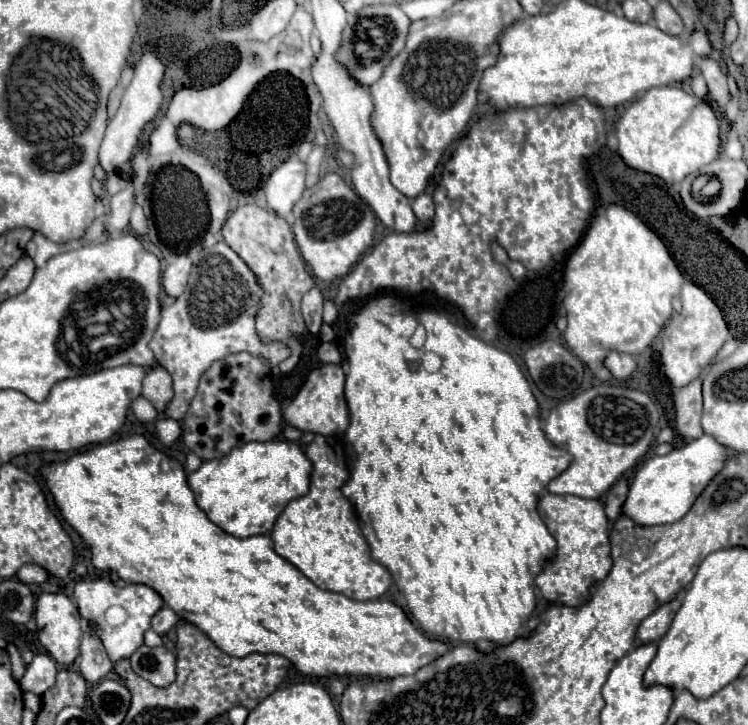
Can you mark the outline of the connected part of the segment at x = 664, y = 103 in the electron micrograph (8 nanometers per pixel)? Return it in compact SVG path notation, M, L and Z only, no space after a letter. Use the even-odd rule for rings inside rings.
M677 86L651 88L641 98L631 102L625 108L625 112L621 114L621 118L617 120L615 134L619 140L619 156L625 160L627 166L631 166L639 172L659 176L661 180L665 180L669 184L679 184L685 176L689 176L689 174L697 172L701 166L713 162L719 156L719 144L721 144L719 120L717 120L715 112L711 110L711 106L705 100L701 100L693 94L687 94L685 90L681 90Z

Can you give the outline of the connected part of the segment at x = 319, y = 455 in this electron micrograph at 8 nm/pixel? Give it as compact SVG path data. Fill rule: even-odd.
M315 436L315 440L305 448L305 454L313 462L311 486L305 496L291 500L277 518L271 530L275 552L297 566L323 590L339 592L353 600L373 600L383 596L391 586L391 574L383 564L371 558L357 514L351 502L341 494L341 486L349 478L349 470L339 442L335 438Z

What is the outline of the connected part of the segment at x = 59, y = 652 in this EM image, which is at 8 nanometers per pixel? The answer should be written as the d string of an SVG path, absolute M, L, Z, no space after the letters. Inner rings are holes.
M43 592L35 608L39 642L59 664L73 664L79 656L81 618L75 604L61 592Z

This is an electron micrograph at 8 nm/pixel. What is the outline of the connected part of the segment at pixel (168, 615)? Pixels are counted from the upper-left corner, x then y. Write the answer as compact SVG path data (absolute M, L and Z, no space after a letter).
M163 606L163 608L153 616L153 620L151 620L151 628L153 628L157 634L165 634L167 630L175 628L177 622L179 622L179 616L177 616L171 608Z

